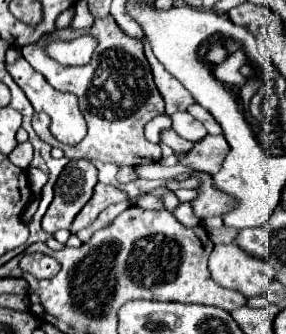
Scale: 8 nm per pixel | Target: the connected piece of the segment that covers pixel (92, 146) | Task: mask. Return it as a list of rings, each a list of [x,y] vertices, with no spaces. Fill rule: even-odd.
[[[112,17],[96,19],[90,33],[84,33],[84,35],[92,35],[98,41],[98,45],[90,63],[80,67],[62,65],[54,61],[52,57],[48,57],[46,53],[48,41],[36,41],[20,49],[24,59],[36,71],[46,75],[46,81],[54,89],[78,95],[80,111],[88,123],[88,135],[84,137],[82,143],[74,147],[62,145],[50,135],[50,129],[48,129],[50,117],[46,115],[34,115],[32,119],[34,131],[38,133],[42,141],[50,143],[52,147],[60,147],[68,159],[86,157],[86,159],[96,159],[96,161],[116,163],[116,165],[148,165],[148,163],[160,161],[162,159],[160,145],[146,141],[144,125],[156,115],[162,115],[164,105],[162,105],[162,95],[158,93],[158,87],[154,85],[150,65],[144,57],[142,43],[138,39],[124,35]],[[94,111],[104,111],[104,117],[96,115]]]

